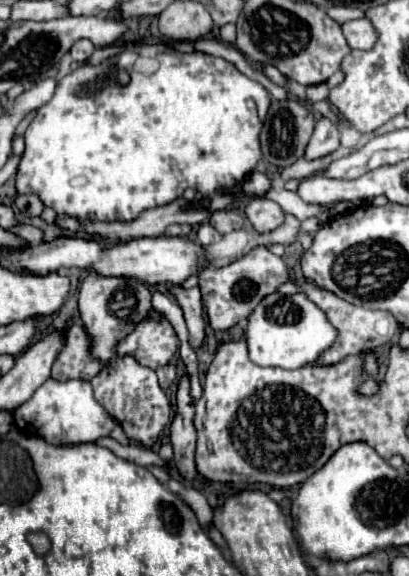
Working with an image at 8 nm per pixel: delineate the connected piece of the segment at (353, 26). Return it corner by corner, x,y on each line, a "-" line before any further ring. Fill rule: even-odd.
367,18
345,22
343,34
345,34
349,46
355,50
371,50
377,42
377,30

